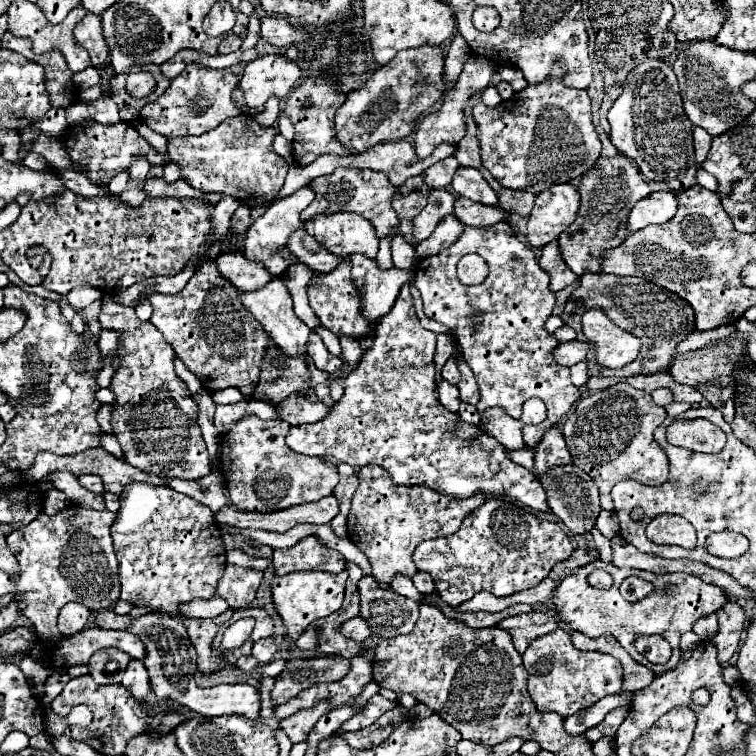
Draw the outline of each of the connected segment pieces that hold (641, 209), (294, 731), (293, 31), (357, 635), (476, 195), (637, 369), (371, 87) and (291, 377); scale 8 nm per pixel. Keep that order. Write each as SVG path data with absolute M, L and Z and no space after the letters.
M655 191L649 197L637 201L631 209L629 217L629 231L637 231L651 223L665 223L677 211L677 199L673 191Z
M329 699L325 701L319 701L313 709L307 709L307 711L297 711L293 717L287 717L287 719L279 719L279 725L281 729L285 729L287 737L293 741L293 743L299 743L299 741L305 741L311 727L319 721L321 715L325 715L329 711Z
M263 17L261 37L275 47L289 47L293 43L309 39L309 33L305 29L297 29L283 17Z
M353 617L341 625L341 635L353 641L365 641L371 637L371 631L369 631L369 625L361 617Z
M461 165L461 169L457 169L457 173L453 175L451 187L455 189L455 193L459 193L461 197L467 197L471 201L477 201L483 205L497 205L495 191L487 185L483 175L475 167Z
M603 273L581 275L579 287L567 299L561 319L577 331L581 329L581 321L579 321L581 315L593 307L601 307L615 325L619 325L627 333L637 335L641 339L641 353L631 365L623 367L621 371L605 369L595 361L593 355L589 355L587 357L589 377L611 377L611 375L629 377L629 375L663 373L669 369L673 357L677 355L677 345L695 331L695 313L685 299L639 277L619 277L619 275L603 275Z
M417 47L401 51L387 65L379 67L359 89L347 95L347 101L335 113L337 141L353 155L365 153L377 143L403 139L413 131L413 119L429 111L445 91L443 53L439 47Z
M275 343L269 345L265 361L263 361L263 371L261 371L261 381L255 389L257 399L265 399L271 403L279 403L289 393L297 393L303 389L313 389L319 383L327 381L327 373L319 371L313 365L313 359L309 355L303 357L287 357L285 371L273 369L271 361L279 355L281 351L275 347Z

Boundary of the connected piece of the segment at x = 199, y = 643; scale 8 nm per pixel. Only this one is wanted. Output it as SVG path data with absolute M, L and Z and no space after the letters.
M227 609L225 613L221 613L219 617L213 617L213 619L185 619L185 627L187 627L187 633L189 633L189 639L191 643L195 645L197 649L197 665L199 665L199 671L201 673L211 673L211 671L217 671L217 669L223 669L227 665L219 663L219 661L211 661L213 657L213 649L211 649L211 641L215 637L215 633L219 631L219 627L231 619L233 615L233 609Z

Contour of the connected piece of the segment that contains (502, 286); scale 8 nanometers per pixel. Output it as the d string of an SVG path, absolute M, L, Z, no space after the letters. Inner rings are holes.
M507 221L495 223L487 229L465 227L463 235L449 249L417 263L415 287L421 291L425 315L447 325L453 331L453 335L457 337L463 361L471 367L471 371L477 379L477 385L479 385L479 403L477 403L479 415L485 415L485 411L489 407L501 407L507 415L511 415L513 419L519 419L521 407L529 397L539 397L547 405L547 419L543 423L523 427L523 439L525 439L527 447L533 447L535 443L539 443L539 439L543 437L543 431L551 423L557 423L561 419L561 415L565 415L569 411L569 407L581 397L581 393L579 393L579 387L575 387L571 383L569 369L561 367L551 357L551 351L553 351L553 347L557 347L559 341L551 333L547 333L543 325L545 325L545 319L551 315L551 309L555 305L555 295L549 289L549 275L541 269L535 251L529 245L525 245L523 241L519 241L519 237L513 233L513 229L509 227ZM465 253L479 253L487 261L489 275L481 285L469 287L469 285L461 285L457 281L455 265L457 265L459 257ZM477 315L481 317L481 323L473 321Z

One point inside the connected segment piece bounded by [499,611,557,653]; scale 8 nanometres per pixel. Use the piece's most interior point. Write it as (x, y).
(523, 628)

